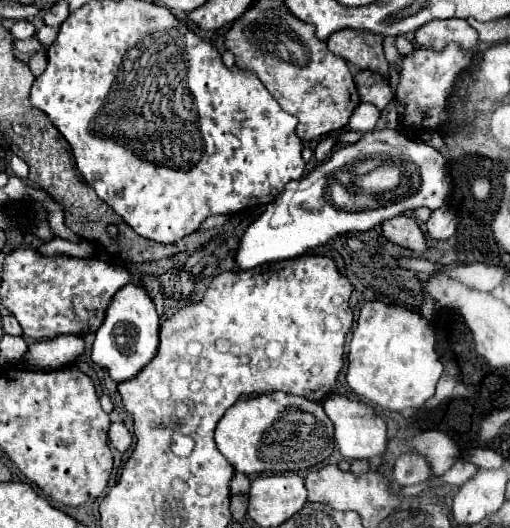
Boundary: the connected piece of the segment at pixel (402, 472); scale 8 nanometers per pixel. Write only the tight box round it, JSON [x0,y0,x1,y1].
[394,454,430,486]

